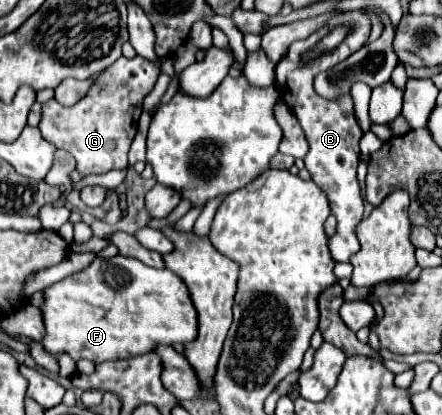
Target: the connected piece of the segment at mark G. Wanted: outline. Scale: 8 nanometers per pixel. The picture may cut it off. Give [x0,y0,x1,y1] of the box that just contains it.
[40,57,160,175]

